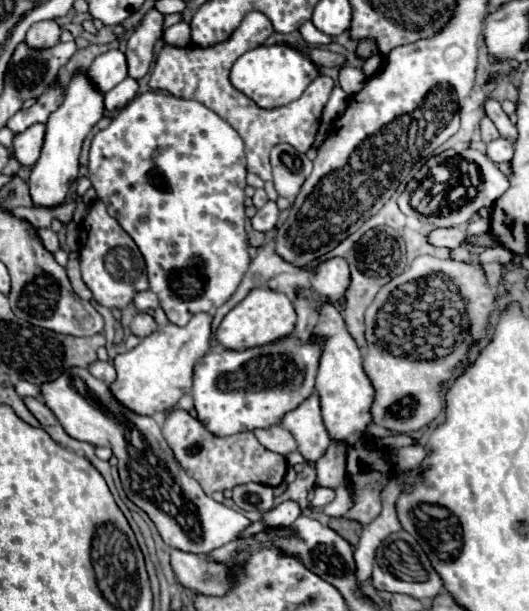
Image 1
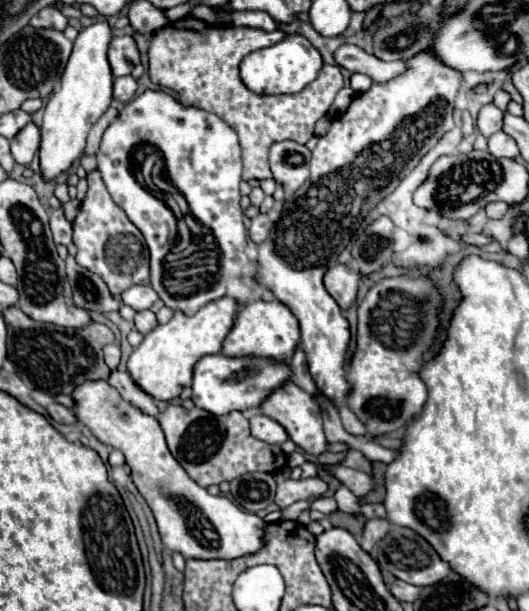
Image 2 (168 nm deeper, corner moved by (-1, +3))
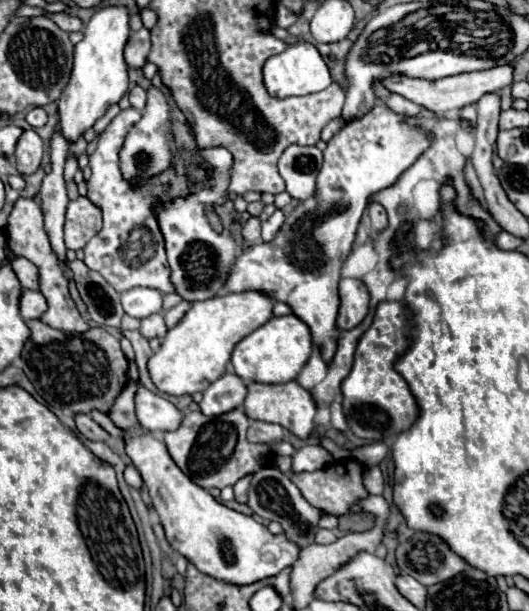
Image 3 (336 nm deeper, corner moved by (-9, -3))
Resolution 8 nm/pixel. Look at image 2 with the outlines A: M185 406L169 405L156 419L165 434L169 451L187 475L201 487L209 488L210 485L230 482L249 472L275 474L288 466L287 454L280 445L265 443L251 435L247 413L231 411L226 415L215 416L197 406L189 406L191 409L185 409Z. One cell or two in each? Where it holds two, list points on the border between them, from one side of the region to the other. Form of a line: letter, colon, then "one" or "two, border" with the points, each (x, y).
A: one

